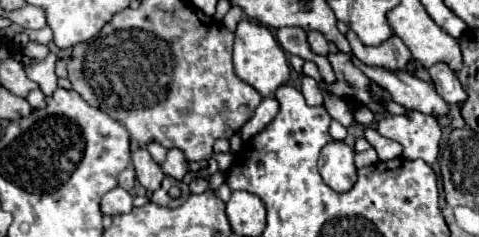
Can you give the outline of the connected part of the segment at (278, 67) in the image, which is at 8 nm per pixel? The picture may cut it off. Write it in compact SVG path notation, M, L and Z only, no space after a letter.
M241 20L237 24L235 46L233 46L233 66L235 66L235 74L247 84L251 84L265 98L275 96L275 90L281 84L285 84L291 76L289 60L285 56L285 50L277 44L277 38L271 34L269 28L253 20Z

